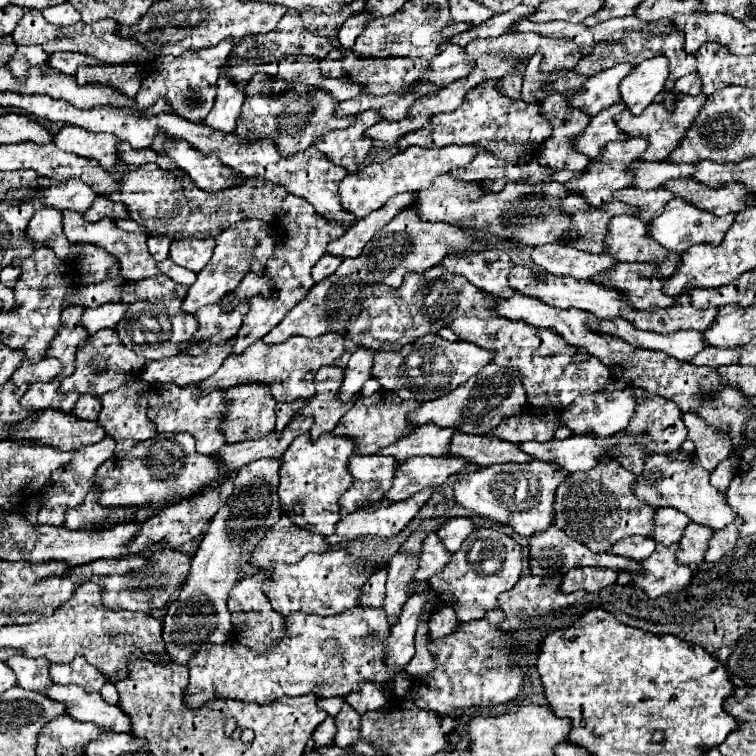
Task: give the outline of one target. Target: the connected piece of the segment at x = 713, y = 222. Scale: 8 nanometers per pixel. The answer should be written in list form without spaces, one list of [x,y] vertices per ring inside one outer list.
[[[674,198],[668,202],[668,206],[664,206],[664,212],[648,224],[648,236],[652,240],[656,240],[660,246],[664,246],[666,250],[676,252],[676,254],[684,254],[694,244],[712,244],[712,246],[720,244],[724,234],[732,226],[734,218],[736,218],[736,214],[714,216],[714,214],[708,214],[708,212],[694,208],[692,204],[688,204],[684,200]]]

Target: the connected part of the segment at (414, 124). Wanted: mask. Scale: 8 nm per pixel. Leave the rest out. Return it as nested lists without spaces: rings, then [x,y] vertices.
[[[416,116],[416,118],[404,118],[398,122],[386,122],[380,120],[374,126],[370,126],[364,134],[368,134],[368,138],[374,138],[374,142],[386,142],[386,144],[396,144],[400,136],[420,130],[430,118],[424,116]]]

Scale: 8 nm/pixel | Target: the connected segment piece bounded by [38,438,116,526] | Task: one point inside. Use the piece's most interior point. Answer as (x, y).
(67, 486)

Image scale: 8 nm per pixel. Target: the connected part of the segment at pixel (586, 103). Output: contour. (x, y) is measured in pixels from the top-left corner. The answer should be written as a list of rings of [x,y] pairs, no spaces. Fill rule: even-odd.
[[[616,64],[584,82],[584,90],[580,94],[568,94],[568,104],[588,112],[588,116],[596,116],[604,108],[620,102],[618,84],[634,66]]]

